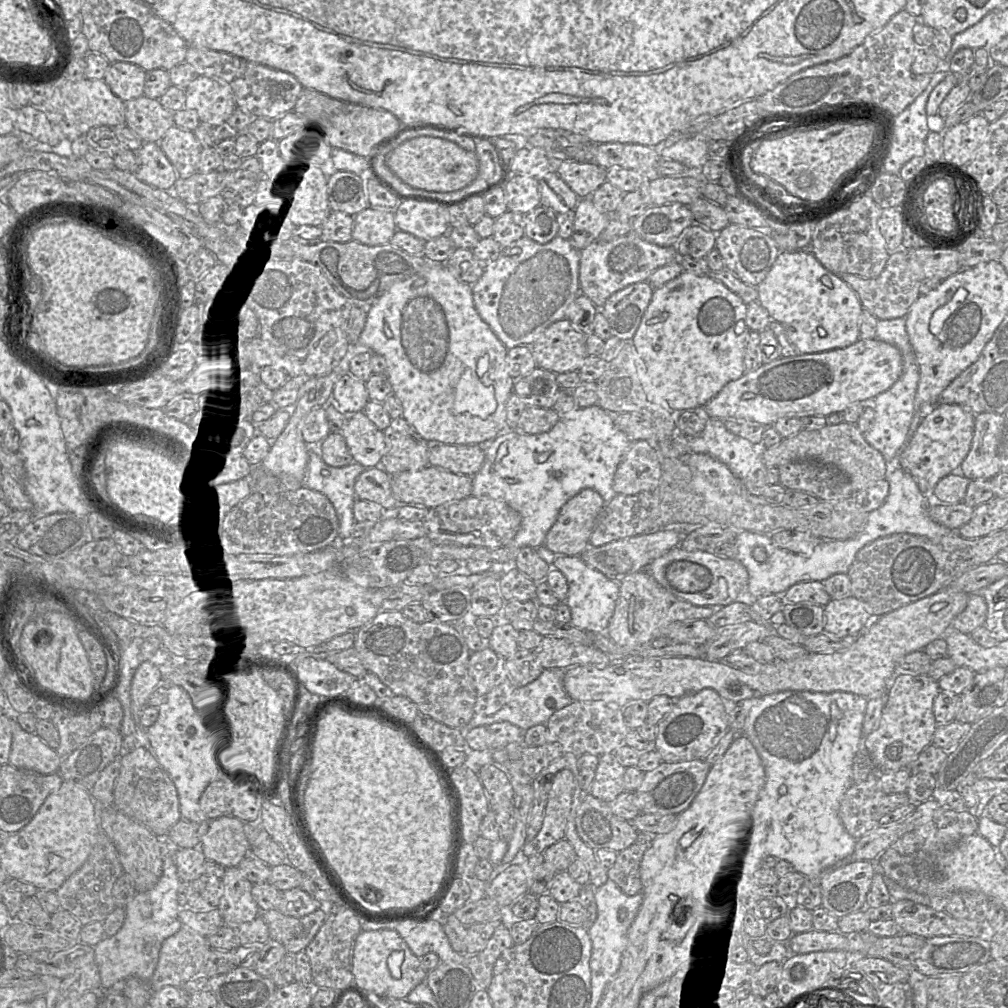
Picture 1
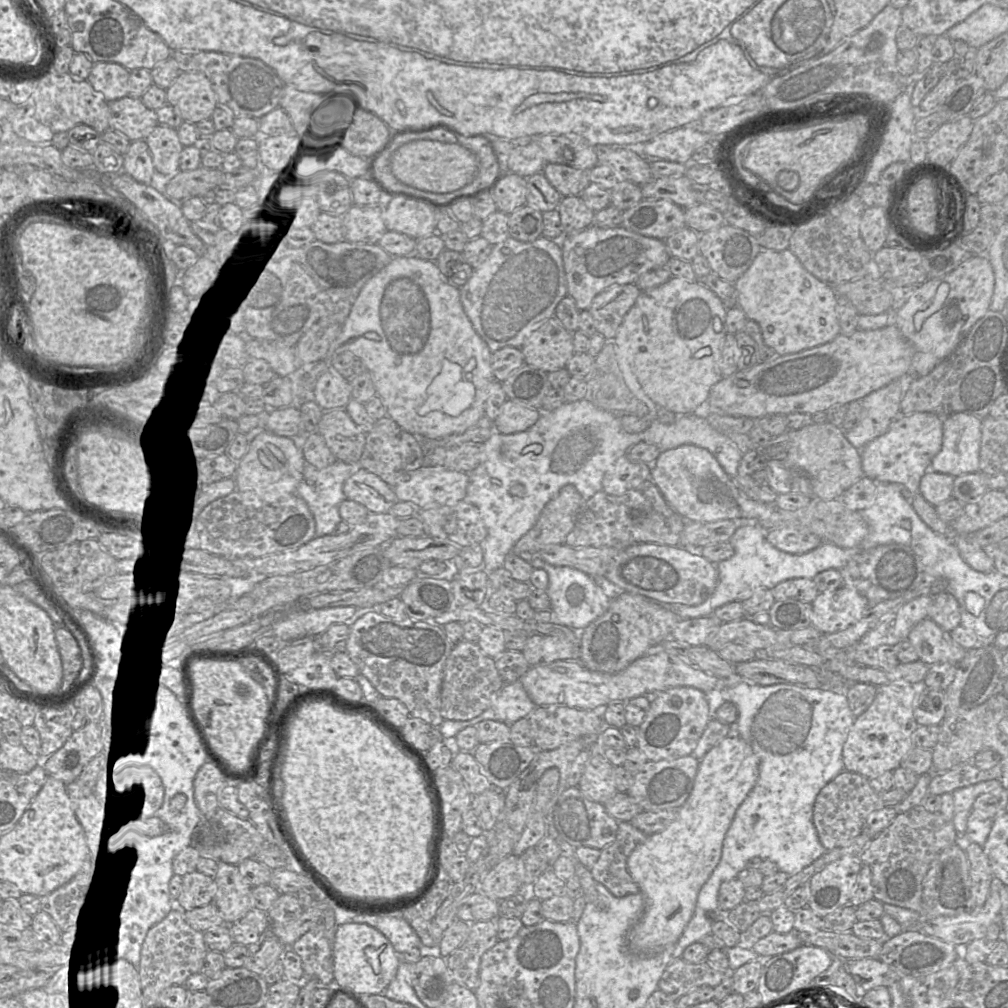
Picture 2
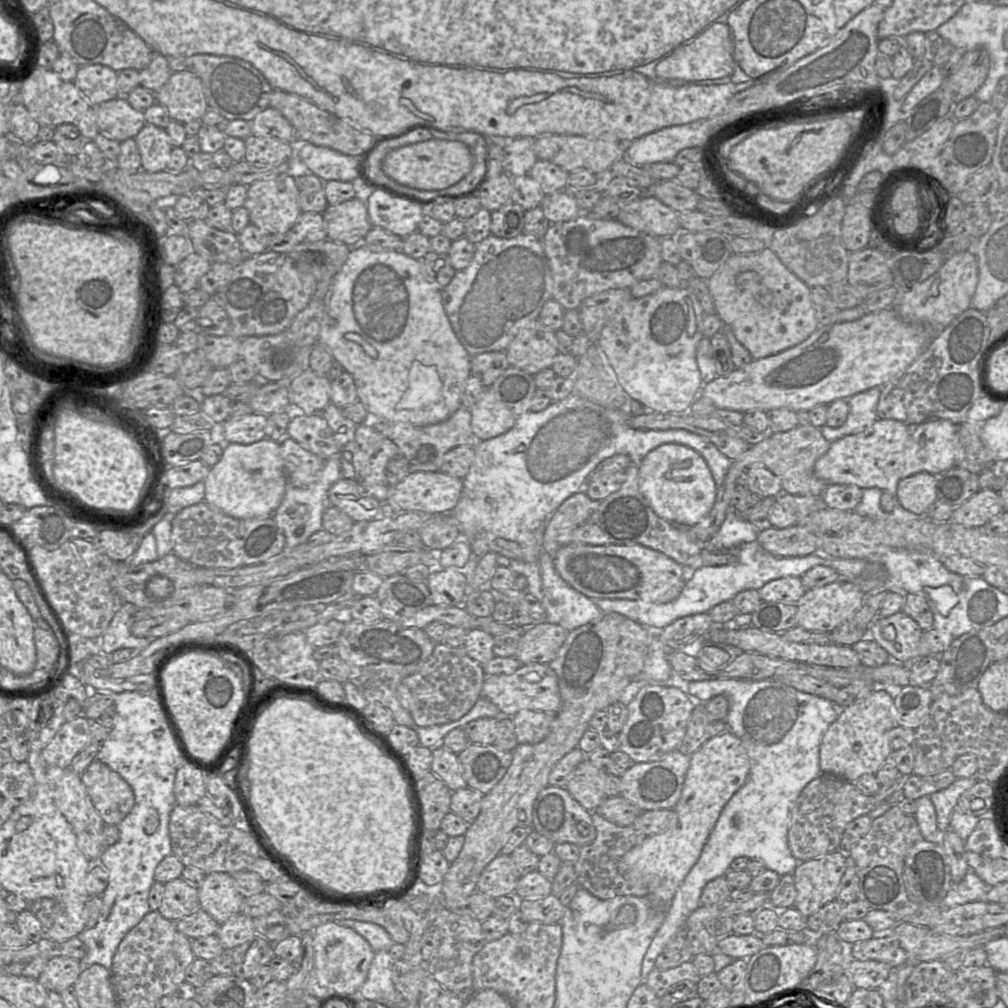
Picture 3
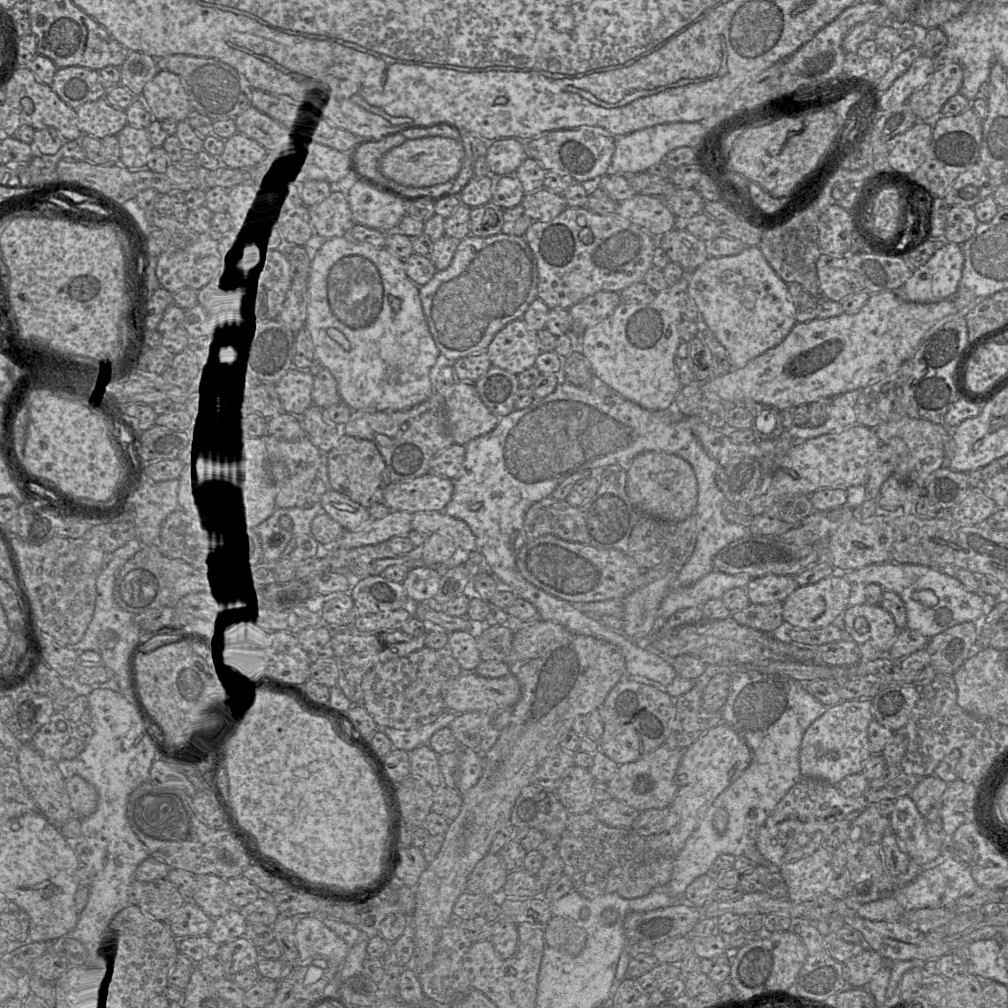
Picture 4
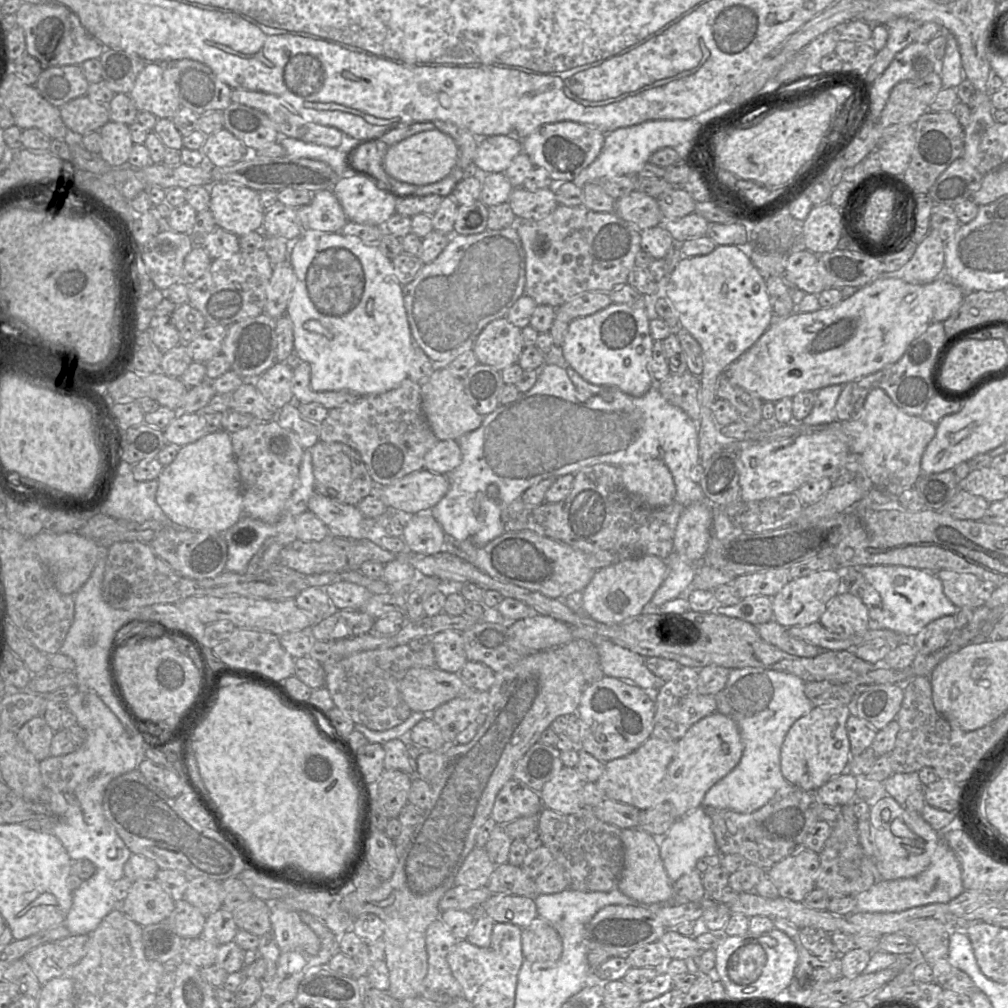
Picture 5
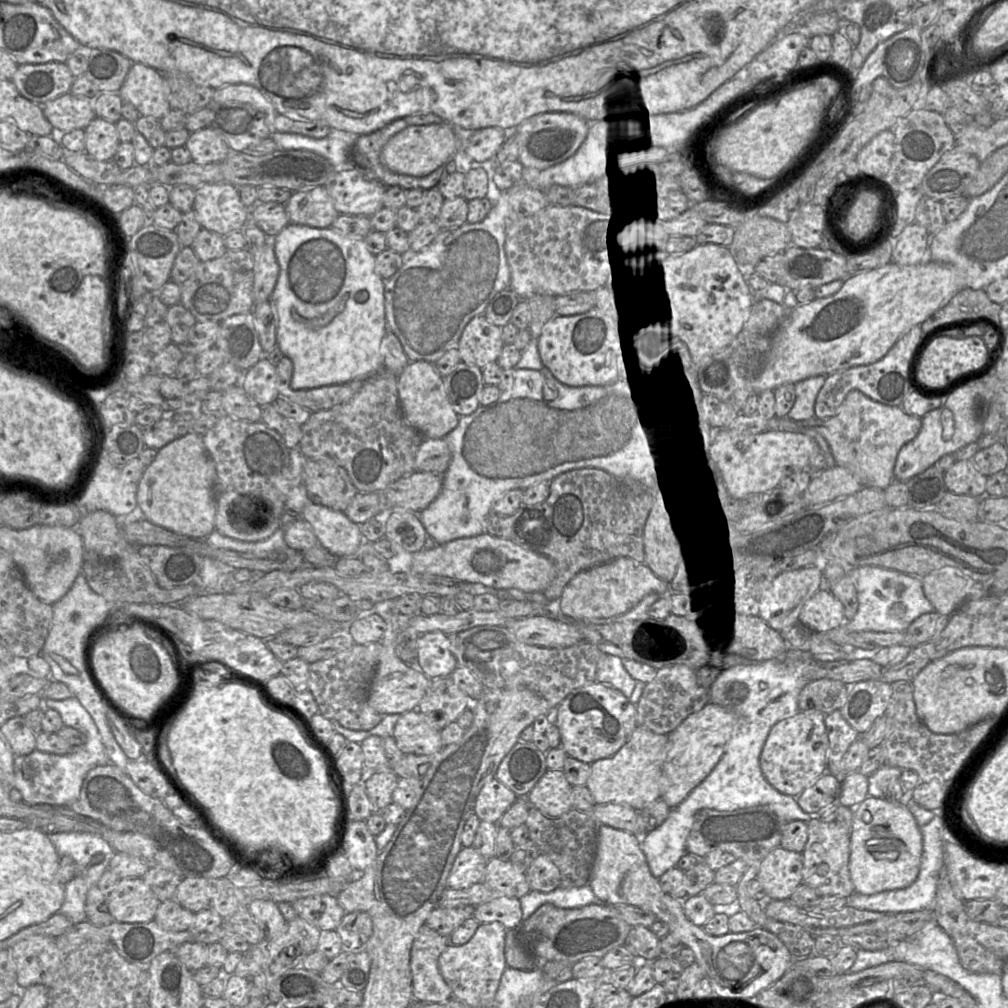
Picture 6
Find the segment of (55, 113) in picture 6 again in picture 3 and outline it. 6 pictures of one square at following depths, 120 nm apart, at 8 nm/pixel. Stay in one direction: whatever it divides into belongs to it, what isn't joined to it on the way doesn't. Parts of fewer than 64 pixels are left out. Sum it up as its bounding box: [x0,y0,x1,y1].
[96,96,146,142]

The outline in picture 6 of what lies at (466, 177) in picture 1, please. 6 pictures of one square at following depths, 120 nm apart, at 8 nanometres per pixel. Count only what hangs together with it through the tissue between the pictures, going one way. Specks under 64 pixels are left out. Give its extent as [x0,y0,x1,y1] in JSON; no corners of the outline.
[381,123,458,177]

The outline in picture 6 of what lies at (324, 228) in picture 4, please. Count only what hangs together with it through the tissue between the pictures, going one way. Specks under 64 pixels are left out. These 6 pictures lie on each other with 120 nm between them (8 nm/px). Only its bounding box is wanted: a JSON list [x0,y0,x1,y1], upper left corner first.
[284,186,340,228]

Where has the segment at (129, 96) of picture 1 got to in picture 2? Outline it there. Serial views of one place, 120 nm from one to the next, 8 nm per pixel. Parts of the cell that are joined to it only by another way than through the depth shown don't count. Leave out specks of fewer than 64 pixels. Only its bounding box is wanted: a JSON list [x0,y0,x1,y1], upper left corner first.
[87,62,130,102]

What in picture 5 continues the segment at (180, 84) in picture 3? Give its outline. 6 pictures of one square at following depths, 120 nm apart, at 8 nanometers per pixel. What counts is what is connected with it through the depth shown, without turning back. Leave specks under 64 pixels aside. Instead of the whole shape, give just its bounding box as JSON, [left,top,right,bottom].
[128,63,180,119]

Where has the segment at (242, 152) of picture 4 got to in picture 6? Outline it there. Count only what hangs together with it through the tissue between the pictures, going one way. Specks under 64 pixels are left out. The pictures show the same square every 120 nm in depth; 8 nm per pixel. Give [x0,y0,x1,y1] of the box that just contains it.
[184,127,231,164]

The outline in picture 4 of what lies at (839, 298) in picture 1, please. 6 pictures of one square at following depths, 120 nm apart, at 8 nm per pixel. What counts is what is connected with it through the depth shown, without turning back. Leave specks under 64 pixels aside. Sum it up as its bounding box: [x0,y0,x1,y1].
[688,246,797,368]

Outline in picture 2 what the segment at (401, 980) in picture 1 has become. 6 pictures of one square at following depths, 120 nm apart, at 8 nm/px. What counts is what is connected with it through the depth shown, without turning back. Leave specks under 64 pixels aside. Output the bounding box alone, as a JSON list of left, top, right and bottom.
[333,921,400,995]

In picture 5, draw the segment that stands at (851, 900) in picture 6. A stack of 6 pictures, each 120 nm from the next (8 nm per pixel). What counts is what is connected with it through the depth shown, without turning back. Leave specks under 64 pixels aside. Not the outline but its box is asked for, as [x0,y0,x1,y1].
[854,840,965,913]

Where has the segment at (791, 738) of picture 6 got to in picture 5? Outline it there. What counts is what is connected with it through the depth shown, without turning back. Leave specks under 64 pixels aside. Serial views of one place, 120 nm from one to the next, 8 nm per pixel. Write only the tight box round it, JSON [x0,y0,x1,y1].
[781,705,877,791]

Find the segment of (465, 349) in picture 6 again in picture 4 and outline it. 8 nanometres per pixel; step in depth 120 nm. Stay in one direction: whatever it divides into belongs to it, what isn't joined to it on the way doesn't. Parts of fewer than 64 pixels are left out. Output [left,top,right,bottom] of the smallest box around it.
[486,319,541,374]

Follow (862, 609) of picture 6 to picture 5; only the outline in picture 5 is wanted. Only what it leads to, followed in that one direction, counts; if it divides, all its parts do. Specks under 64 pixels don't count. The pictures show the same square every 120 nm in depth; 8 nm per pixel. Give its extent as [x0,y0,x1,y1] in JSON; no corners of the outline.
[856,565,959,639]

